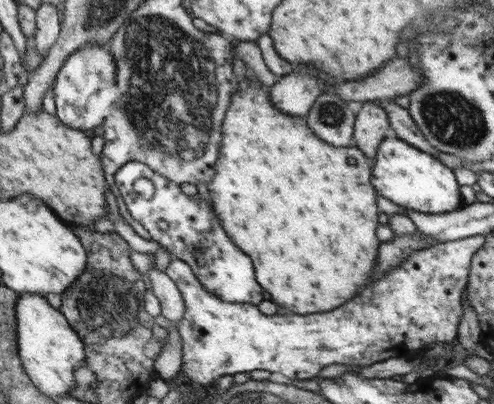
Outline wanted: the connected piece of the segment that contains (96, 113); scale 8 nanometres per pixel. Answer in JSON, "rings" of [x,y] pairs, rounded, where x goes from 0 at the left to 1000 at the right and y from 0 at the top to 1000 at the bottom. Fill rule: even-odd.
{"rings":[[[178,104],[146,131],[126,163],[103,225],[111,245],[111,285],[132,312],[176,322],[217,302],[223,235],[235,215],[235,156],[223,129],[219,111]]]}

